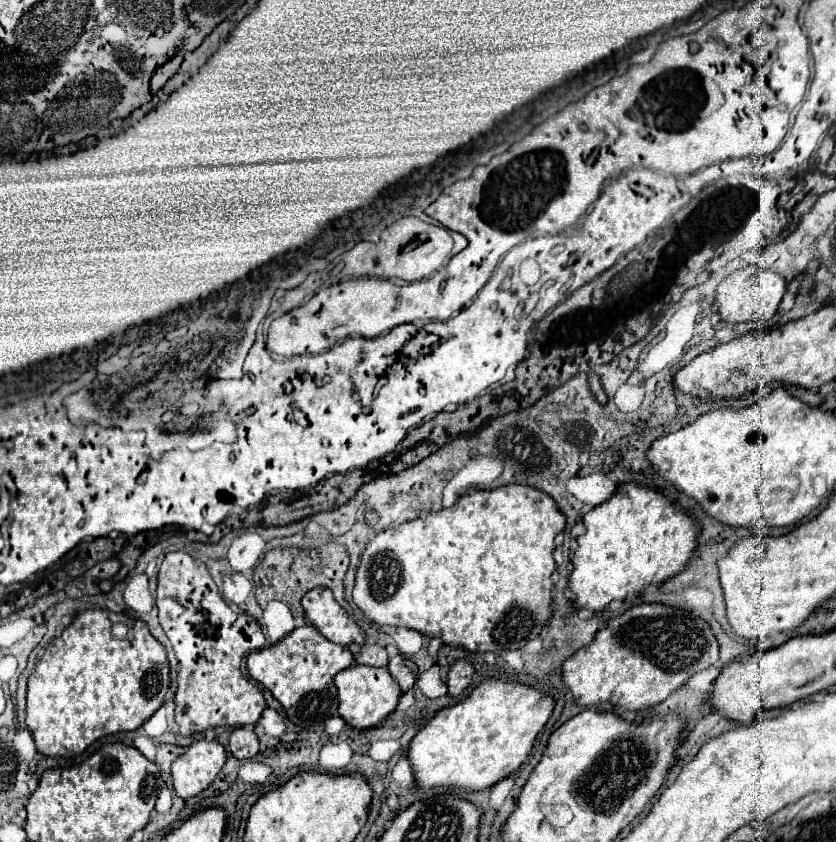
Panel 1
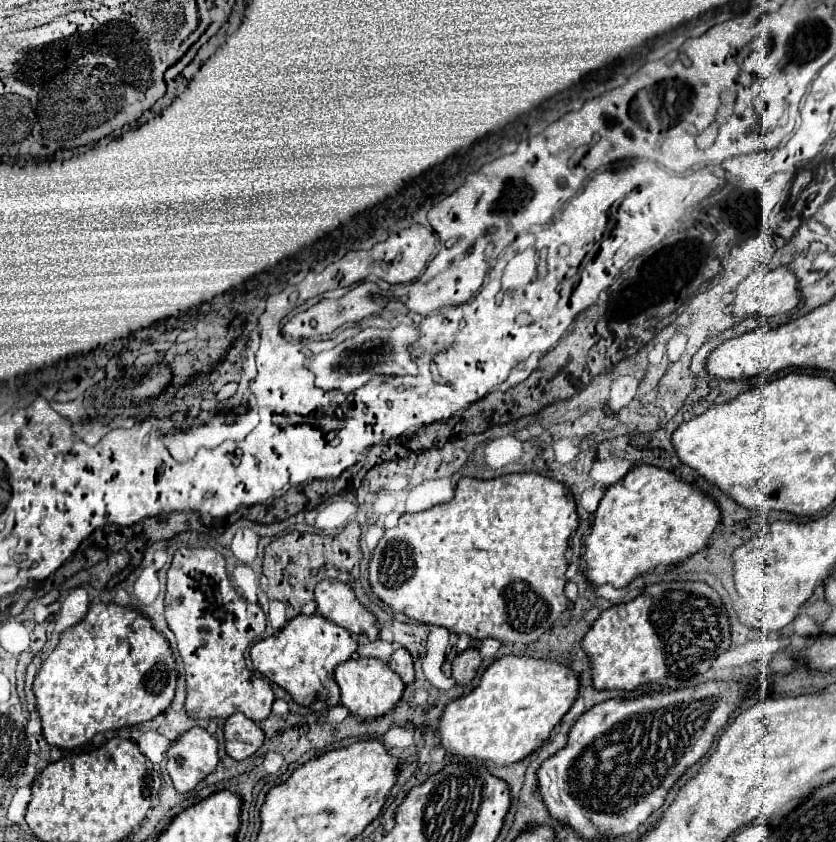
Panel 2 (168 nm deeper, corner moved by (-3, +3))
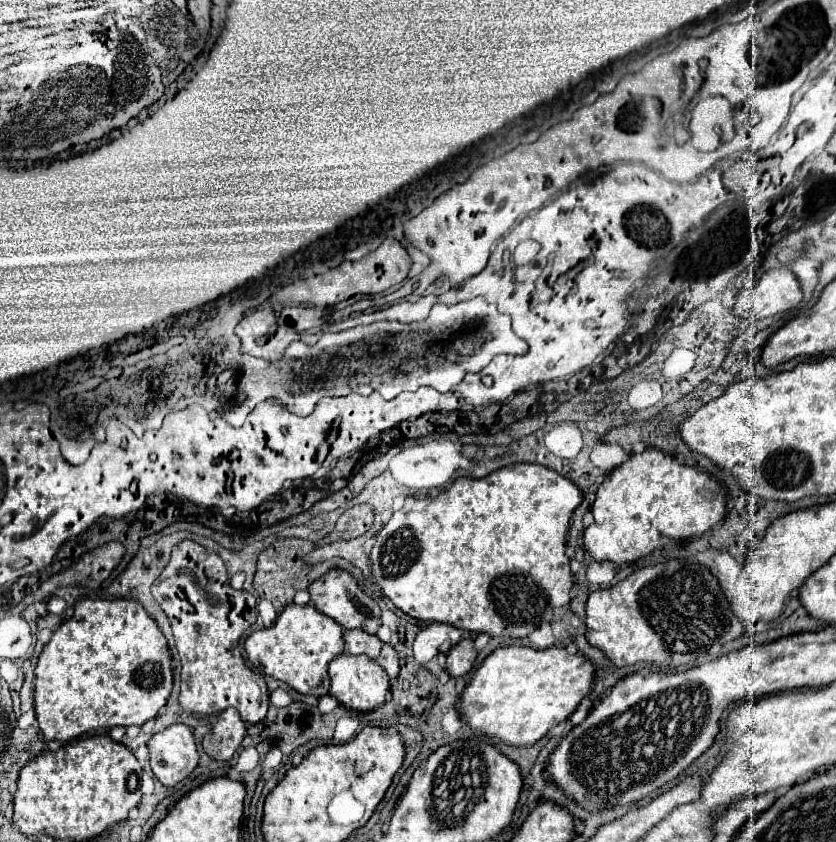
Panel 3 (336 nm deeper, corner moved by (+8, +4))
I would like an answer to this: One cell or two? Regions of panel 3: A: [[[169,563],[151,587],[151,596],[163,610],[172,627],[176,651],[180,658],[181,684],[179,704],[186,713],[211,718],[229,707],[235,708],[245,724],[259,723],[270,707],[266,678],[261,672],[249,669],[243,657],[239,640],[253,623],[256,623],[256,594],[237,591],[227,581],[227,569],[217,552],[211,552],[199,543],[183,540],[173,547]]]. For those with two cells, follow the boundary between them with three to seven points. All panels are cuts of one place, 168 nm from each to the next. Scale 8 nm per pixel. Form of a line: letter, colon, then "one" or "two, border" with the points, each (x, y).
A: one

